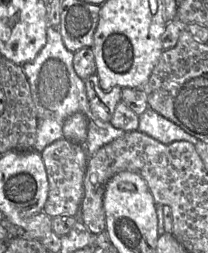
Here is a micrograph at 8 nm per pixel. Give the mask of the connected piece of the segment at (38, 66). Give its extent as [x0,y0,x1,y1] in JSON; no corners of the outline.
[22,26,93,121]

